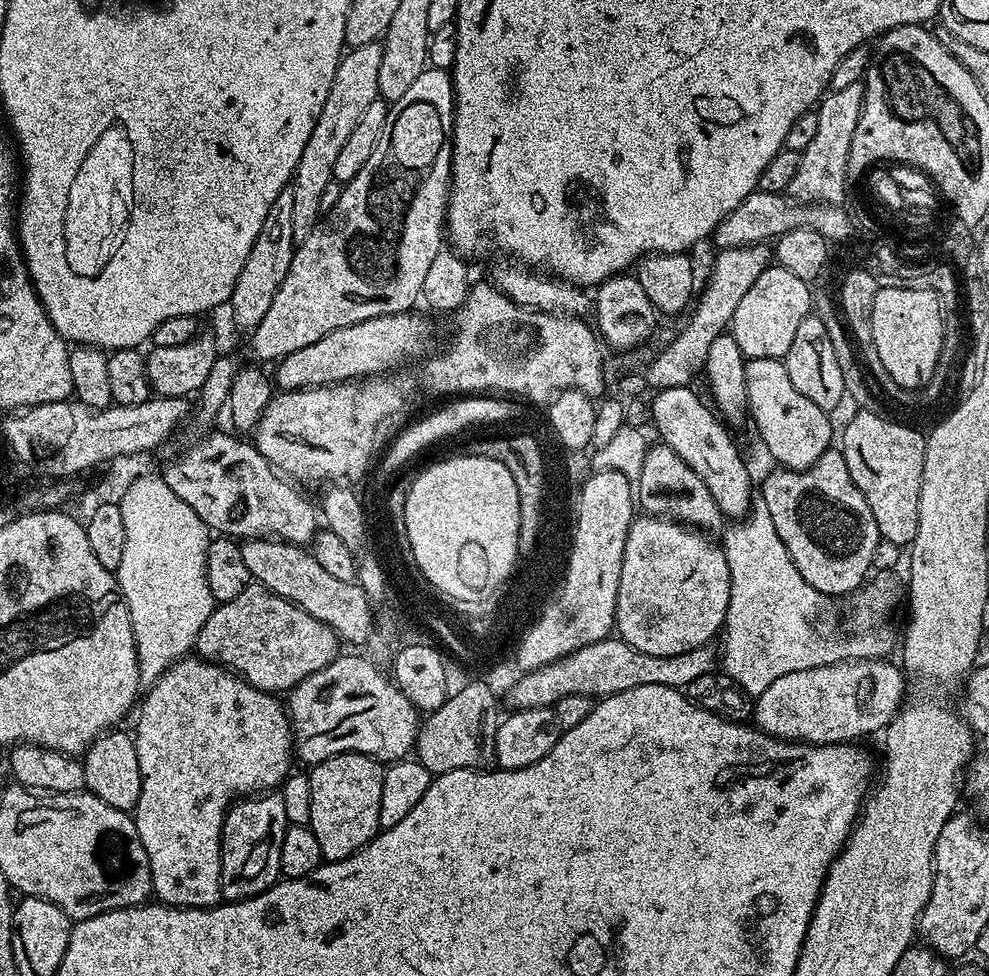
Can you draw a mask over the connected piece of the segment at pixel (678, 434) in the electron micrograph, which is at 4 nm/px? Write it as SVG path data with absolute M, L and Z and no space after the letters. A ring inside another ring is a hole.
M691 387L661 388L655 393L656 397L652 400L652 424L660 435L657 437L663 444L670 446L670 450L674 450L674 454L678 454L678 458L682 458L682 462L686 462L686 466L690 466L690 470L702 478L702 482L706 482L706 490L714 494L714 502L718 502L725 517L743 518L747 516L754 499L752 476L724 430L725 425L709 405L704 405L692 391Z

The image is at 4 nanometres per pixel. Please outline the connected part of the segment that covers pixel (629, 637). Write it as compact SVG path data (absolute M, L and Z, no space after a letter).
M647 514L633 519L628 537L626 538L626 550L622 554L622 574L618 582L618 598L616 599L616 623L615 631L619 639L626 641L634 650L642 654L658 654L659 656L669 656L670 654L686 654L695 648L705 647L709 643L708 639L712 635L719 633L724 626L724 619L730 606L730 566L724 557L724 549L719 543L716 544L703 531L697 530L691 526L685 526L676 523L675 520L666 520L658 516L649 516Z

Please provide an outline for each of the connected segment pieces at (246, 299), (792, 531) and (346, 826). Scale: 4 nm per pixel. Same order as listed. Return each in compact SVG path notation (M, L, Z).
M266 214L262 230L258 230L258 238L254 238L254 246L250 246L246 266L242 266L238 282L234 282L230 309L232 320L238 327L251 330L258 326L258 322L262 322L262 318L266 318L266 310L270 310L270 302L274 302L274 294L278 294L278 286L282 286L286 270L290 270L293 251L290 218L284 214Z
M839 450L826 451L811 466L804 469L803 472L794 472L791 470L775 471L770 473L764 480L762 499L766 502L766 510L770 510L770 522L774 522L774 530L778 530L778 538L782 538L782 546L786 546L786 550L790 554L794 566L798 566L798 574L802 574L802 578L806 578L806 582L810 582L810 586L814 586L814 590L818 590L827 598L844 596L847 592L854 591L860 583L863 582L864 584L873 571L872 559L874 558L874 546L878 546L878 542L881 540L880 531L874 522L874 514L870 514L870 506L866 506L866 498L862 498L862 490L858 490L854 486L854 482L850 478L850 470L846 470L843 452Z
M343 752L315 765L307 777L310 782L310 818L307 825L312 829L314 838L318 838L325 861L345 860L347 856L353 856L381 831L384 777L381 761L361 752Z

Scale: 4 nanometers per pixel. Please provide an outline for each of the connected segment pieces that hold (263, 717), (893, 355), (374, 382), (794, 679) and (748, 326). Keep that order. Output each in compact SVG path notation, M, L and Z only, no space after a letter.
M185 658L171 664L143 693L142 699L139 701L140 717L136 720L134 739L138 750L138 770L142 770L142 794L134 809L134 819L138 838L142 842L142 846L146 846L146 858L150 858L152 891L155 899L161 904L170 904L174 908L215 908L222 900L220 895L220 827L224 824L228 809L241 798L268 794L279 789L284 779L293 771L294 737L292 721L279 695L263 692L250 686L235 672L219 664L213 664L210 660L192 659Z
M880 286L872 304L869 314L869 330L872 335L875 358L880 359L884 367L883 375L893 380L898 386L907 390L920 390L931 378L934 372L935 362L938 361L939 351L942 348L943 322L945 313L940 312L942 301L934 292L929 289L914 290L897 286L897 288L886 288Z
M372 378L367 382L341 382L327 388L297 388L294 392L277 391L266 406L262 418L256 423L256 449L269 460L277 472L301 485L320 484L323 480L352 482L348 480L358 479L368 467L373 467L372 455L375 454L376 447L385 439L384 444L390 434L405 423L404 392L398 385L384 379L388 378Z
M881 658L879 660L843 660L830 666L818 666L810 670L798 670L794 674L782 674L782 678L774 678L774 682L770 682L770 686L766 686L766 690L762 690L762 694L755 697L755 727L759 728L761 732L765 732L767 736L777 736L780 740L787 740L789 742L800 741L805 744L841 744L843 742L856 742L861 739L859 736L868 736L871 732L876 732L876 734L883 733L888 723L895 718L896 713L900 711L906 700L906 693L904 694L905 673L902 671L899 663L891 664L892 662L893 661L888 658Z
M765 266L754 286L750 286L742 302L738 302L730 325L730 334L734 342L738 342L744 357L748 360L784 357L790 350L790 342L794 342L794 333L802 318L813 311L812 292L808 288L811 288L809 281L798 278L798 274L790 274L790 270L779 266Z

